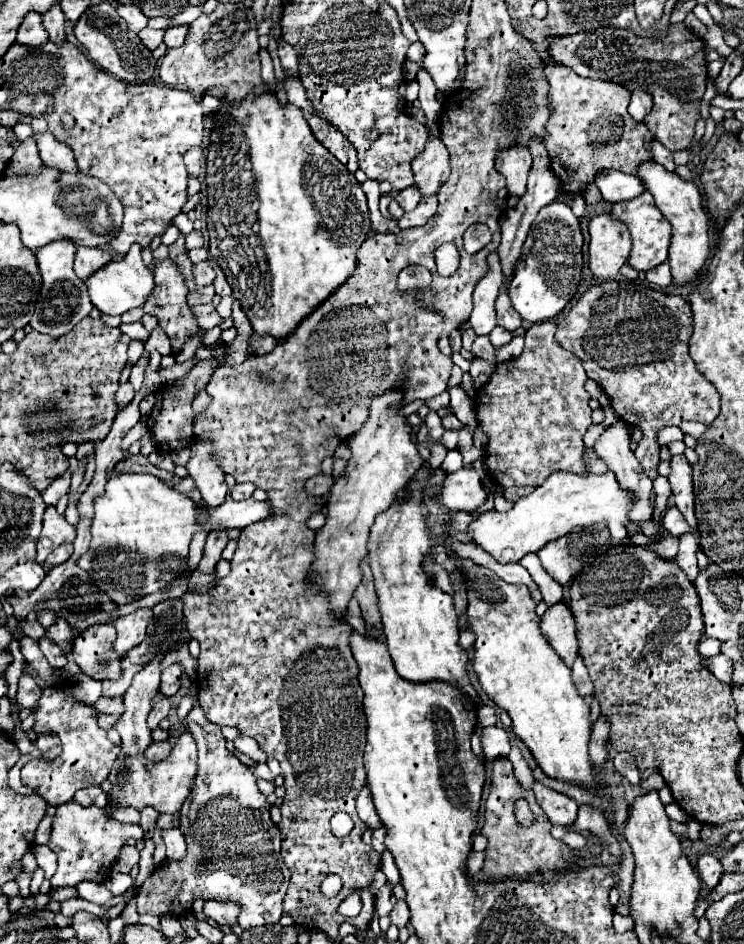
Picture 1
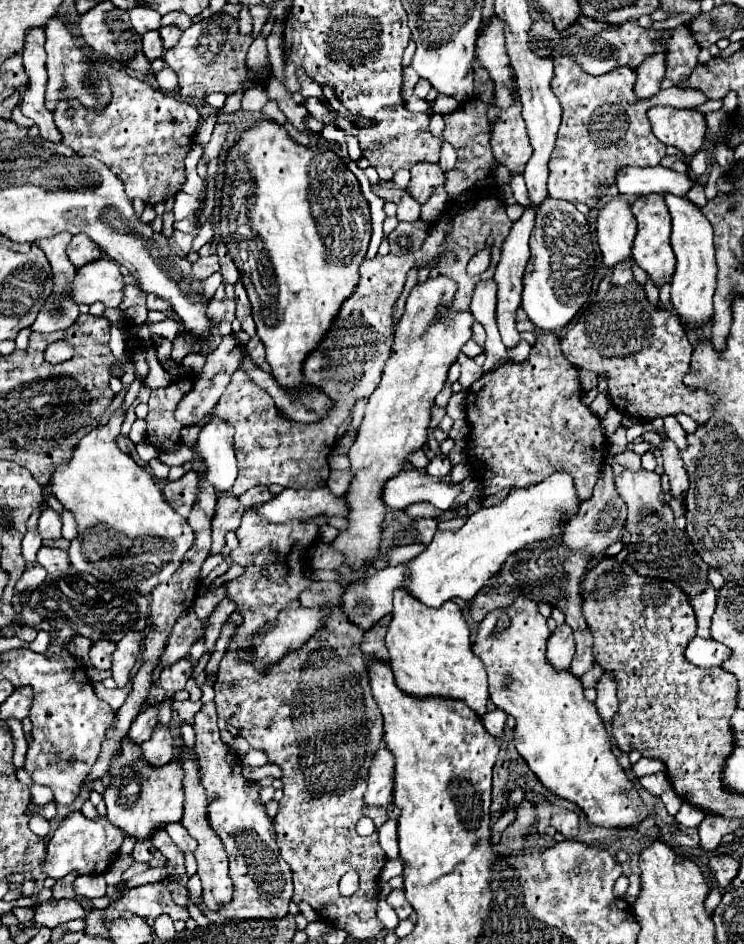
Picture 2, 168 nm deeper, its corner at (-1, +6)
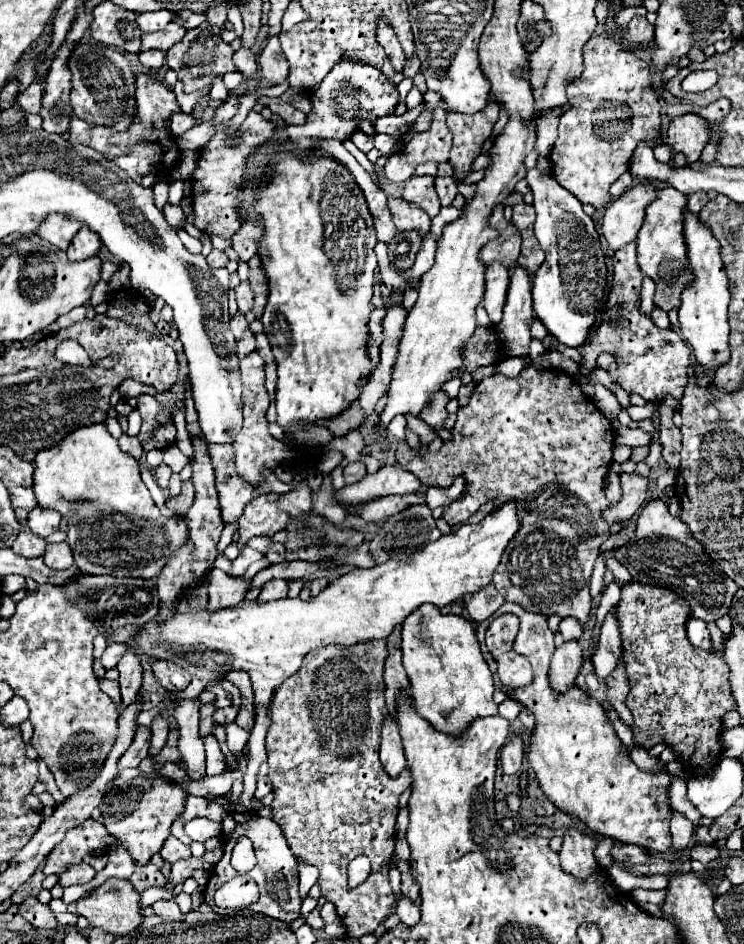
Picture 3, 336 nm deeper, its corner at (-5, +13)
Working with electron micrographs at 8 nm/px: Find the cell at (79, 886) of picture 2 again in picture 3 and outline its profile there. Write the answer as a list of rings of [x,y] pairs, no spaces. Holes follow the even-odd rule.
[[[77,864],[77,866],[69,866],[59,876],[59,882],[67,888],[67,886],[83,886],[83,884],[89,884],[93,878],[95,878],[95,870],[89,864]]]

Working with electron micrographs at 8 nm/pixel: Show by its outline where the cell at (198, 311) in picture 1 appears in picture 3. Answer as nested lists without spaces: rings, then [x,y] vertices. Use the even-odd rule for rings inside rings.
[[[241,282],[237,288],[235,288],[235,300],[239,304],[239,312],[245,314],[251,310],[253,306],[253,292],[249,288],[249,282]]]

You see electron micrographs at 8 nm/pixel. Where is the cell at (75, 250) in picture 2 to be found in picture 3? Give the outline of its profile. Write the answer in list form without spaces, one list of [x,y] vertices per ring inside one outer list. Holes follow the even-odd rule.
[[[83,226],[73,238],[73,242],[67,250],[67,258],[73,260],[73,262],[75,260],[87,260],[87,258],[95,256],[99,252],[99,248],[101,248],[99,234],[91,232],[87,226]]]

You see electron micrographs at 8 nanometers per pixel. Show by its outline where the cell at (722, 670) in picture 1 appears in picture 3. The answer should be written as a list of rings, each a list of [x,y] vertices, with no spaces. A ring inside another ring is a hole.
[[[689,618],[687,622],[687,638],[697,650],[713,650],[713,642],[709,636],[709,630],[703,620],[699,618]]]

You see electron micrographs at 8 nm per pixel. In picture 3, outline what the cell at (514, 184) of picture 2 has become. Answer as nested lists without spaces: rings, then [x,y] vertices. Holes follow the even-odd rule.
[[[533,168],[525,180],[533,192],[533,208],[537,212],[535,238],[545,252],[545,262],[533,276],[533,310],[561,344],[581,346],[589,338],[595,310],[607,286],[607,266],[599,234],[593,220],[583,212],[583,204],[559,186],[549,172],[539,174]]]

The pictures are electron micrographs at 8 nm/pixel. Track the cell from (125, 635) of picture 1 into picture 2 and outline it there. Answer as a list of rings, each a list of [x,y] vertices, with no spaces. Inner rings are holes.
[[[127,631],[125,637],[117,643],[117,649],[113,653],[113,667],[111,667],[117,687],[125,687],[129,683],[131,669],[141,653],[141,641],[143,641],[143,633]]]

